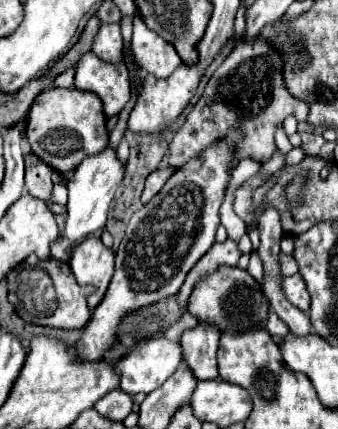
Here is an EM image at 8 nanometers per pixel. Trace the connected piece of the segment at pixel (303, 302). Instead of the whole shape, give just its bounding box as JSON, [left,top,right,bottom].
[284,273,310,311]

